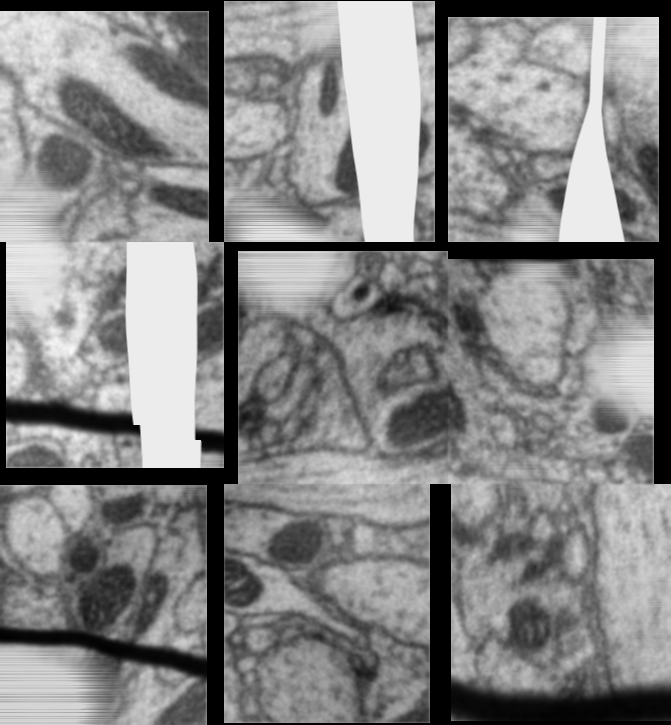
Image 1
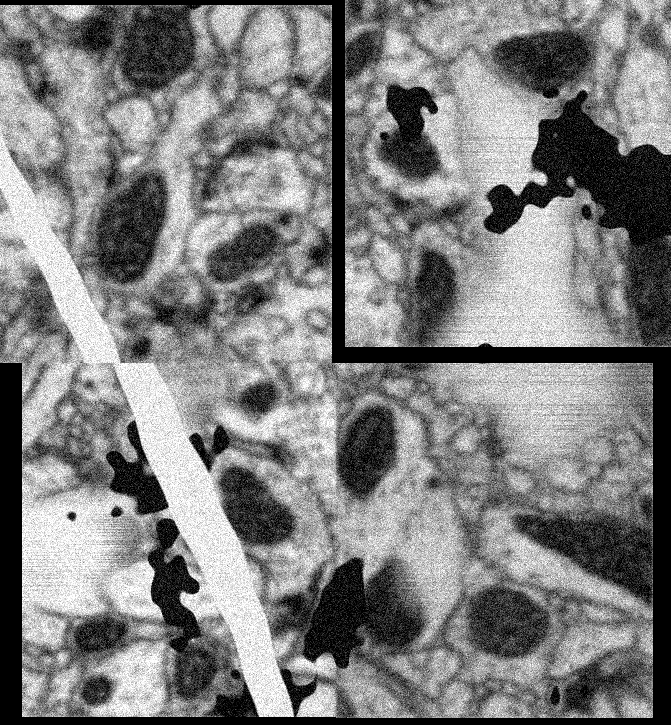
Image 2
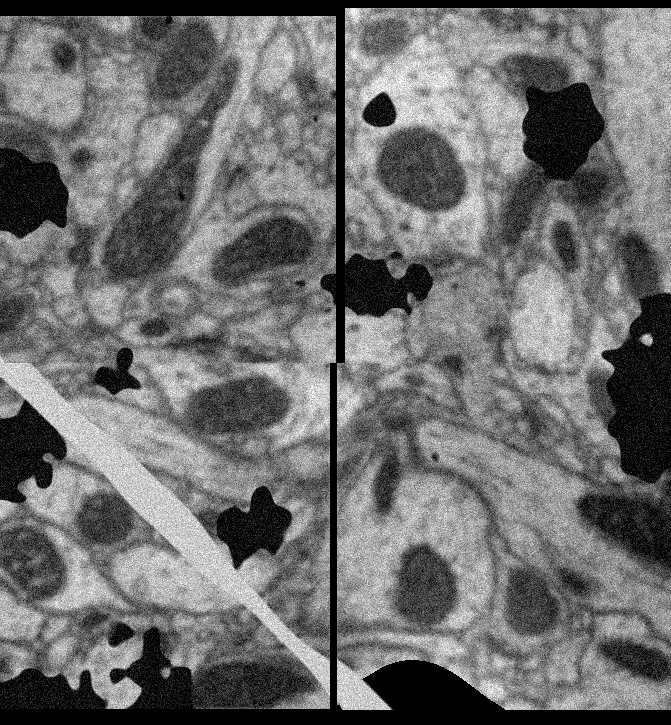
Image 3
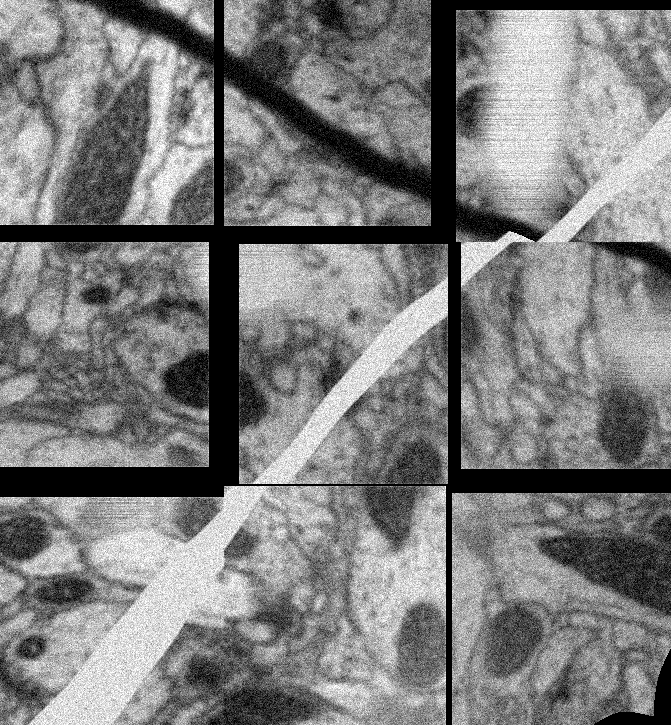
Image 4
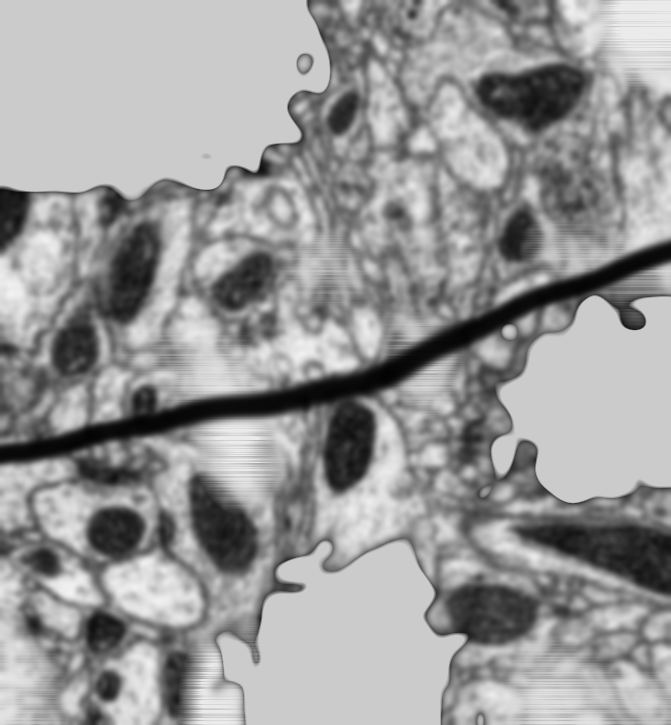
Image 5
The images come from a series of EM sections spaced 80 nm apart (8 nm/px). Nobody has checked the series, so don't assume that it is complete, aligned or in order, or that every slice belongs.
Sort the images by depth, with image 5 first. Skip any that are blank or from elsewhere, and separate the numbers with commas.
5, 2, 4, 3, 1

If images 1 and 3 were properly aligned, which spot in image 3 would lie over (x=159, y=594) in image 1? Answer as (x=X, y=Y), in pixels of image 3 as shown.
(x=235, y=64)

